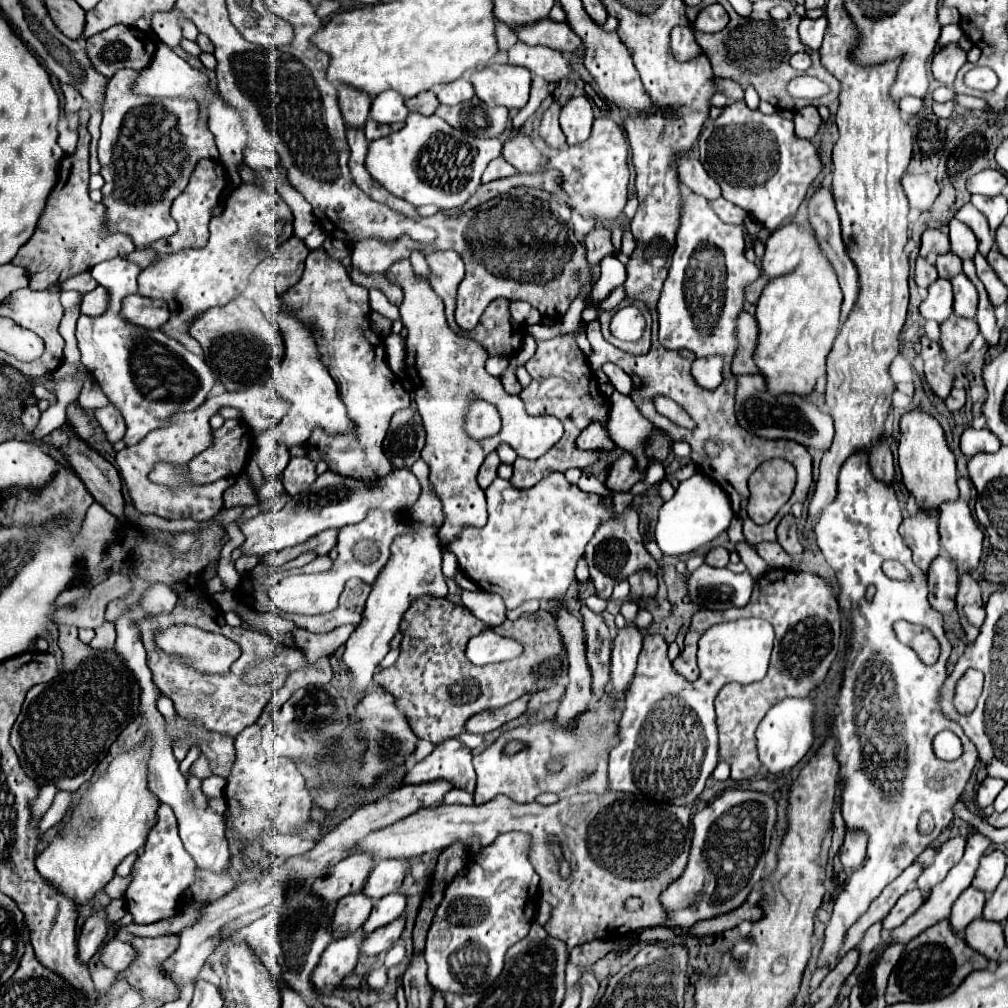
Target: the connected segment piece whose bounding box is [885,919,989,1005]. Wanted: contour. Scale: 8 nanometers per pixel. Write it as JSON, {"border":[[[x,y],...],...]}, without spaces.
{"border":[[[943,919],[941,923],[929,927],[929,931],[917,935],[917,939],[911,939],[905,945],[901,959],[893,971],[895,975],[891,973],[891,977],[889,977],[885,1001],[889,1005],[893,1005],[899,1001],[921,1003],[921,1001],[947,997],[963,983],[963,979],[971,971],[985,969],[987,963],[989,963],[989,959],[985,959],[977,951],[973,951],[965,943],[965,939],[949,927],[949,919]]]}

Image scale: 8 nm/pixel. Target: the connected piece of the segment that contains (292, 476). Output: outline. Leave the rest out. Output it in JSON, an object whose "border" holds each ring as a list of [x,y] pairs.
{"border":[[[291,457],[281,479],[289,495],[299,495],[301,491],[305,491],[305,487],[313,485],[317,479],[315,461],[311,461],[309,457]]]}

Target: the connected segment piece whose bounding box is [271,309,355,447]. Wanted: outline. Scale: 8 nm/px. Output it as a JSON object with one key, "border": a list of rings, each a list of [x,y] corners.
{"border":[[[281,309],[281,331],[283,331],[283,339],[285,339],[285,359],[283,359],[281,367],[277,369],[275,377],[271,379],[271,383],[273,383],[275,391],[279,393],[279,397],[289,401],[291,407],[283,415],[281,423],[277,423],[271,429],[271,433],[287,447],[305,445],[309,441],[309,435],[313,429],[323,429],[329,435],[349,433],[355,423],[349,419],[347,409],[345,409],[343,401],[339,399],[337,385],[333,383],[329,371],[319,361],[315,341],[309,335],[309,329],[305,329],[305,325],[297,317],[293,317],[287,309]]]}

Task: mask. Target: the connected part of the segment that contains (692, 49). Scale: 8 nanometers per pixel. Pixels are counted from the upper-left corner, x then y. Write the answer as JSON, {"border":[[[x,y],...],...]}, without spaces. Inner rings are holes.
{"border":[[[675,27],[671,31],[671,49],[677,61],[689,61],[693,59],[693,55],[703,53],[689,27]]]}

